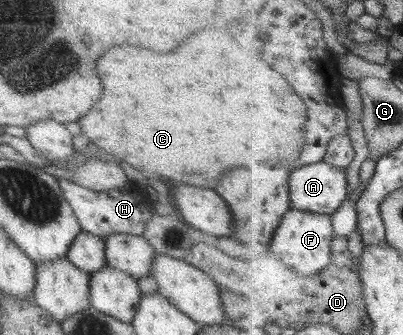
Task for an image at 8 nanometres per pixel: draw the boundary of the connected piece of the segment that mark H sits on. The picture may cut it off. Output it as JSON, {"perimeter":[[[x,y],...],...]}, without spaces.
{"perimeter":[[[58,179],[63,198],[69,203],[77,223],[83,232],[104,239],[109,234],[125,233],[142,236],[145,224],[153,217],[151,202],[146,194],[132,181],[112,189],[111,192],[95,192],[65,179]]]}

